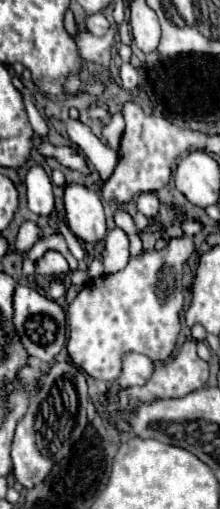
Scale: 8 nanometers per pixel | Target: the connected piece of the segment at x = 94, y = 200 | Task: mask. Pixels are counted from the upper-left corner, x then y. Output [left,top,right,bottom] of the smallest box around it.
[64,185,106,243]

